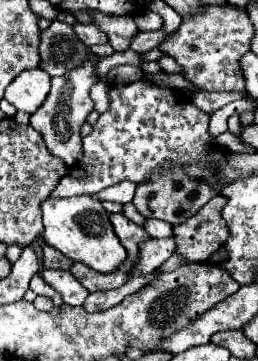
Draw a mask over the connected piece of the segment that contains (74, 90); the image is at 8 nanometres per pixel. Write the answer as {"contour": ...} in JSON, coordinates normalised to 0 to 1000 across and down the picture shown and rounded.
{"contour":[[[384,158],[329,169],[329,180],[267,197],[252,213],[205,213],[198,252],[174,274],[174,285],[120,319],[120,352],[167,380],[174,407],[205,435],[229,435],[267,463],[291,457],[291,446],[322,429],[314,413],[314,346],[337,335],[337,319],[360,307],[360,280],[345,269],[345,247],[360,230],[376,230],[376,213],[360,202],[368,175]]]}

